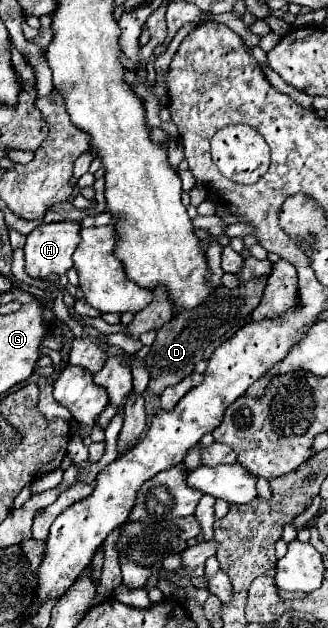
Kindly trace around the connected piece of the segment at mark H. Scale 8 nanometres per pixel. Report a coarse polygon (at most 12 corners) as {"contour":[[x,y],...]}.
{"contour":[[73,220],[37,226],[23,246],[31,278],[65,274],[81,240]]}

